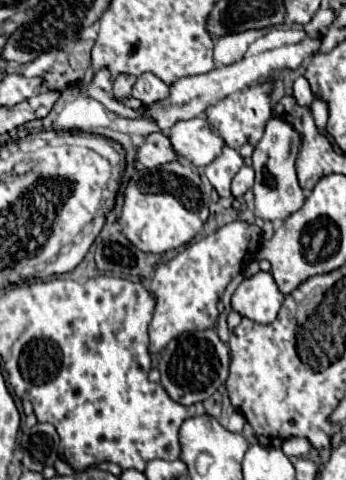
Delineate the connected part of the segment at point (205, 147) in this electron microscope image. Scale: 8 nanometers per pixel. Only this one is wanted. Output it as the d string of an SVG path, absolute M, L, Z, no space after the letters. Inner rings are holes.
M198 117L178 121L170 129L168 139L178 157L186 159L198 171L202 171L202 167L212 163L220 155L224 145L224 141L210 129L210 123Z

